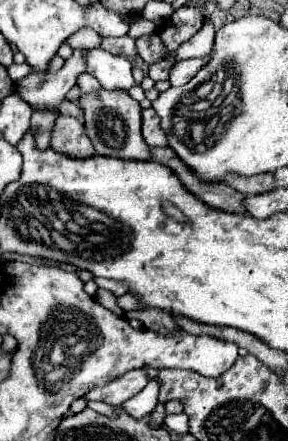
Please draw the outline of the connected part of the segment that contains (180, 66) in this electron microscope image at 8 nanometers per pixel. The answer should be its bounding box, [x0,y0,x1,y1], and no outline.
[169,56,211,86]

